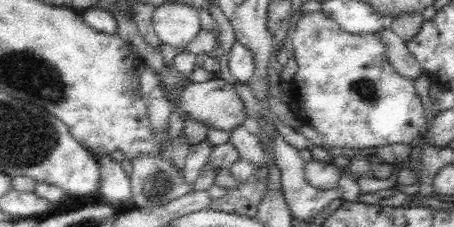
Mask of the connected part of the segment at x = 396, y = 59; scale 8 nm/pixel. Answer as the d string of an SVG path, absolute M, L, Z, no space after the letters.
M388 25L385 26L383 31L379 31L377 35L385 44L385 57L397 73L410 80L414 80L422 73L426 73L417 58L413 57L413 54L409 51L407 44L405 44L406 41L403 41L395 31L389 29Z

